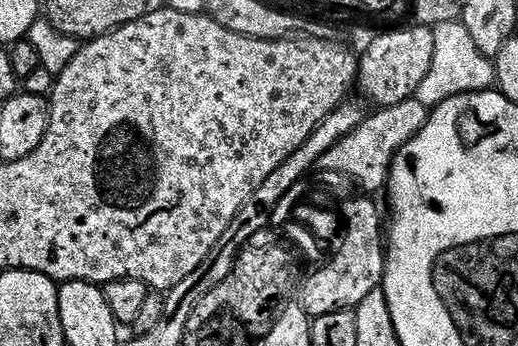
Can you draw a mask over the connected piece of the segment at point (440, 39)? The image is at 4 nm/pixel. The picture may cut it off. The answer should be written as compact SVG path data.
M464 21L443 22L433 30L435 52L431 56L431 68L419 84L416 99L425 108L436 108L447 98L457 94L474 94L480 90L490 89L495 82L494 63L479 48L475 48L475 40L471 40L471 32L467 32Z

